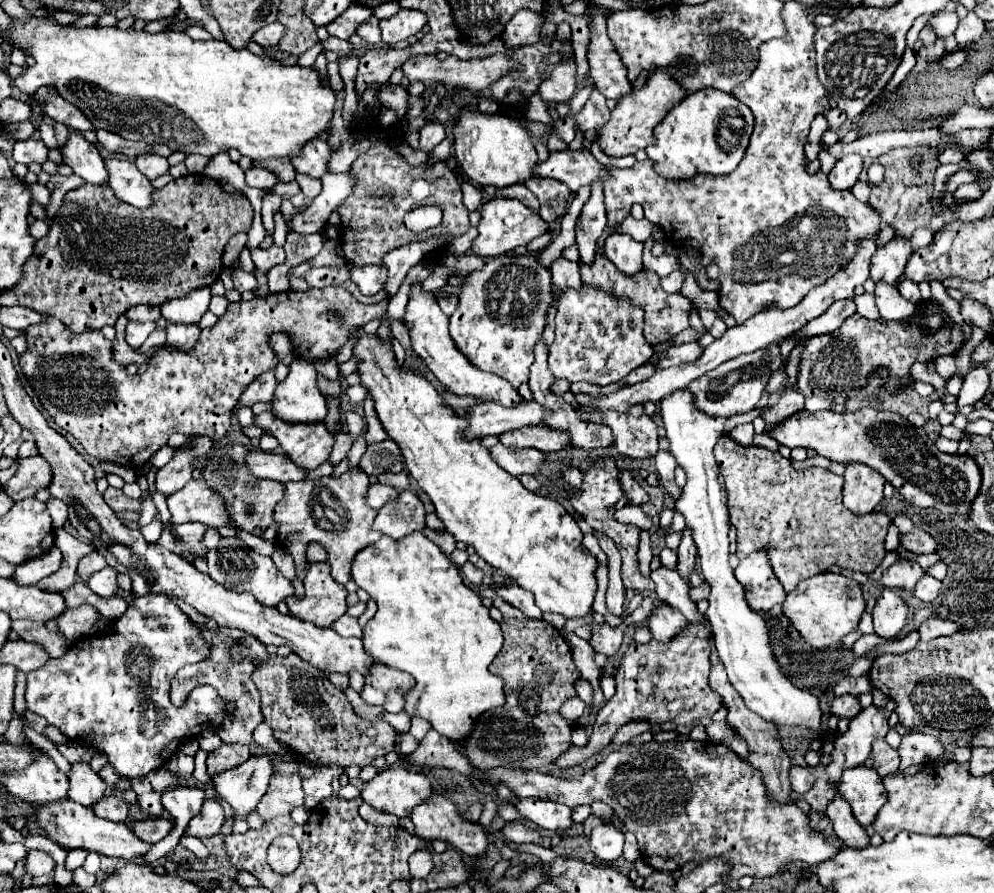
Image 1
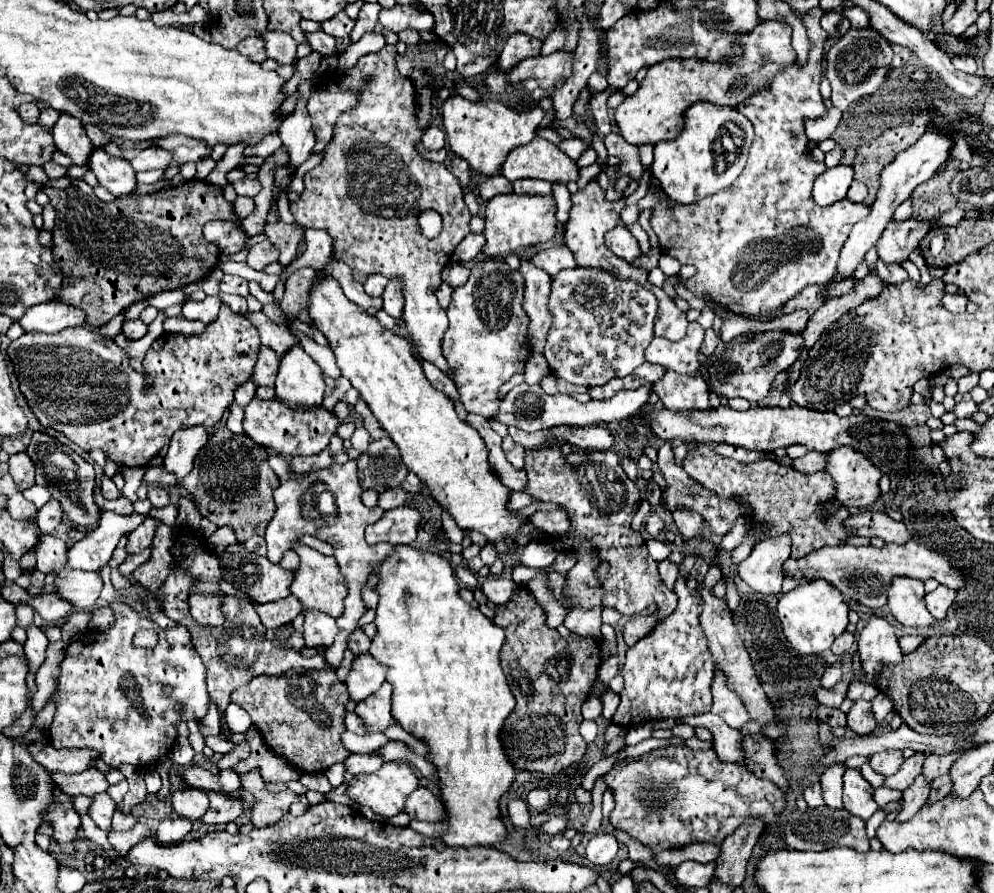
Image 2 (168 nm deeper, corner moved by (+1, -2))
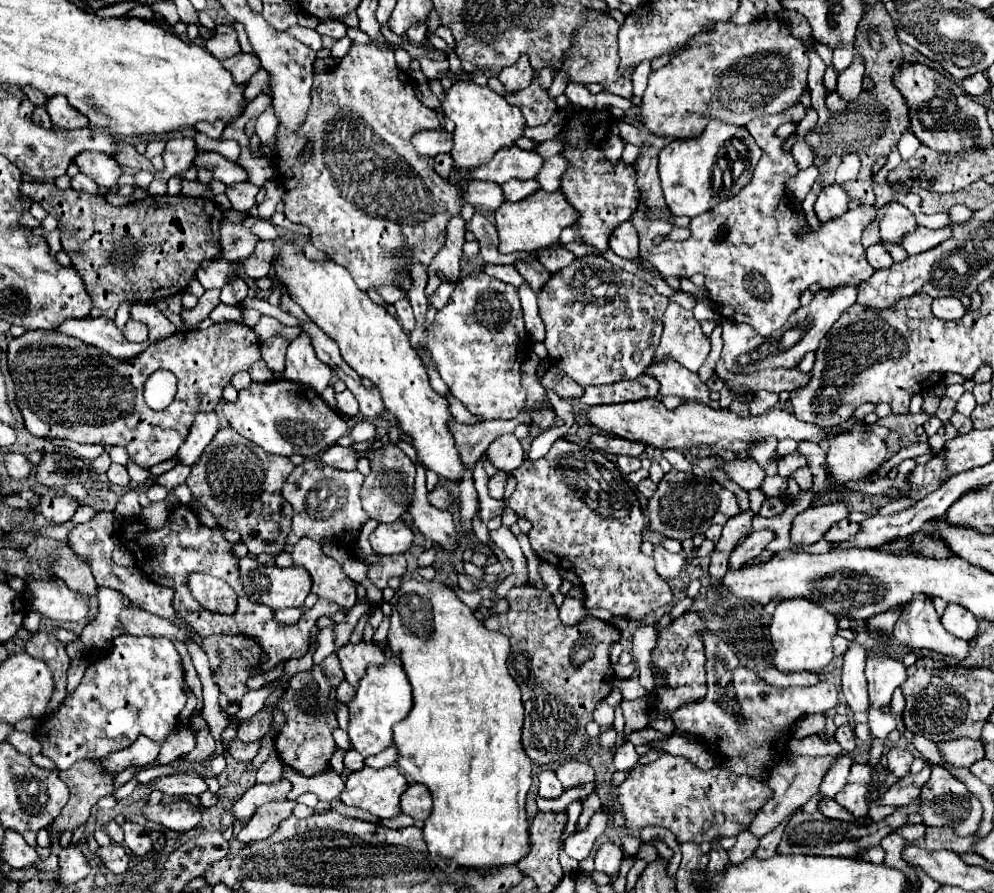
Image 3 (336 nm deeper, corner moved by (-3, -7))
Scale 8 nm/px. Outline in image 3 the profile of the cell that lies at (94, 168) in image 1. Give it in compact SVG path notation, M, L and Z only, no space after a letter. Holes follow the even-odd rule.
M64 95L48 97L46 107L48 107L48 115L50 115L52 123L60 129L84 129L84 127L88 127L88 119L82 113L76 113L76 109L72 109L72 105L68 105Z

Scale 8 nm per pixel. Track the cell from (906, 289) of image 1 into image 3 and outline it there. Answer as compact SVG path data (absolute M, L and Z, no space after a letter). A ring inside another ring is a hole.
M876 243L876 245L872 245L872 247L866 249L866 261L874 269L888 269L888 265L894 263L892 257L890 257L890 253L880 243Z

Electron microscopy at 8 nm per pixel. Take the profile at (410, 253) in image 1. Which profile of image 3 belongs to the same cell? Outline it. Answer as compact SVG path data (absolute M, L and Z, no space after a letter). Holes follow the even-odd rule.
M400 299L400 301L396 301L394 307L396 307L396 315L398 315L400 323L402 323L402 329L410 333L410 331L414 329L416 321L414 321L414 315L412 315L412 307L408 305L408 299Z

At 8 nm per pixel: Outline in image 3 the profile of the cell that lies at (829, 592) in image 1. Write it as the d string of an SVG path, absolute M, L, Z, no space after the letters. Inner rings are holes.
M782 601L770 623L770 637L774 645L774 667L780 673L796 673L796 671L822 671L832 661L832 637L836 635L838 621L826 609L812 601Z

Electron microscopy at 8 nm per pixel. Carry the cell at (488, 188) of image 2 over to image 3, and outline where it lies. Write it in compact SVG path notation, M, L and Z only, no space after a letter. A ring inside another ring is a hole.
M476 179L468 181L462 197L466 203L470 203L480 213L496 211L500 207L500 203L504 203L500 185L490 183L490 181L476 181Z

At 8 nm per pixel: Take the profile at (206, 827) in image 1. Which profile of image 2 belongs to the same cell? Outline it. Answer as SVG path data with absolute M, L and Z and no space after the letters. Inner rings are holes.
M208 792L210 808L204 814L204 824L228 824L234 822L242 812L242 800L232 800L228 796L220 796L214 792Z

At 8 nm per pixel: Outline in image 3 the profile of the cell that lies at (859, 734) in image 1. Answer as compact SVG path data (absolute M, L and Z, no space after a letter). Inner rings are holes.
M850 641L848 649L844 653L844 665L842 665L842 693L846 697L846 703L850 711L868 711L868 691L866 691L866 649Z

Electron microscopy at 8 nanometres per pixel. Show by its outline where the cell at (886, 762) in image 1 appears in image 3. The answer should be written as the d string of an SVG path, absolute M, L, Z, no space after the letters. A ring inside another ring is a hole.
M894 745L894 747L888 751L886 759L888 759L888 771L894 773L896 777L904 777L904 775L908 775L908 771L910 771L910 765L912 765L912 761L914 761L914 755L912 755L906 747Z

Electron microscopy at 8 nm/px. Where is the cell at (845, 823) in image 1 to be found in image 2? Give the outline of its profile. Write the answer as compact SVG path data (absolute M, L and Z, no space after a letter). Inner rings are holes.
M832 766L820 776L824 802L830 810L840 810L842 808L842 774L844 774L844 768Z

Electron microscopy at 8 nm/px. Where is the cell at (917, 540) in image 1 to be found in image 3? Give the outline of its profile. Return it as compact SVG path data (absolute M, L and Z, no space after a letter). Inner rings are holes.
M844 519L844 521L836 523L836 525L832 525L832 527L824 533L824 539L826 539L828 543L846 541L846 539L850 539L856 531L860 531L860 525L854 523L854 521L850 521L850 519Z

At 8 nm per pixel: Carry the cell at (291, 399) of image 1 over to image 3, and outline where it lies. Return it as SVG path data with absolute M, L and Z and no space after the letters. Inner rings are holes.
M300 333L290 341L286 351L284 379L310 385L320 393L330 383L330 367L316 357L308 333Z

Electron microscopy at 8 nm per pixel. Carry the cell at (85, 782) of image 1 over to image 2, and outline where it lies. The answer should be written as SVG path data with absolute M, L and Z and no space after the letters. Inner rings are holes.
M102 792L102 794L94 794L92 796L92 804L88 808L88 814L90 814L90 818L96 822L96 826L100 830L108 832L110 830L110 820L112 820L114 808L116 808L114 800L106 792Z

